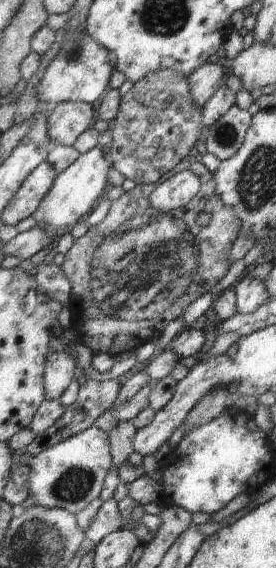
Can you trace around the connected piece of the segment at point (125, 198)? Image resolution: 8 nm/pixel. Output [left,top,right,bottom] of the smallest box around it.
[60,155,240,358]

